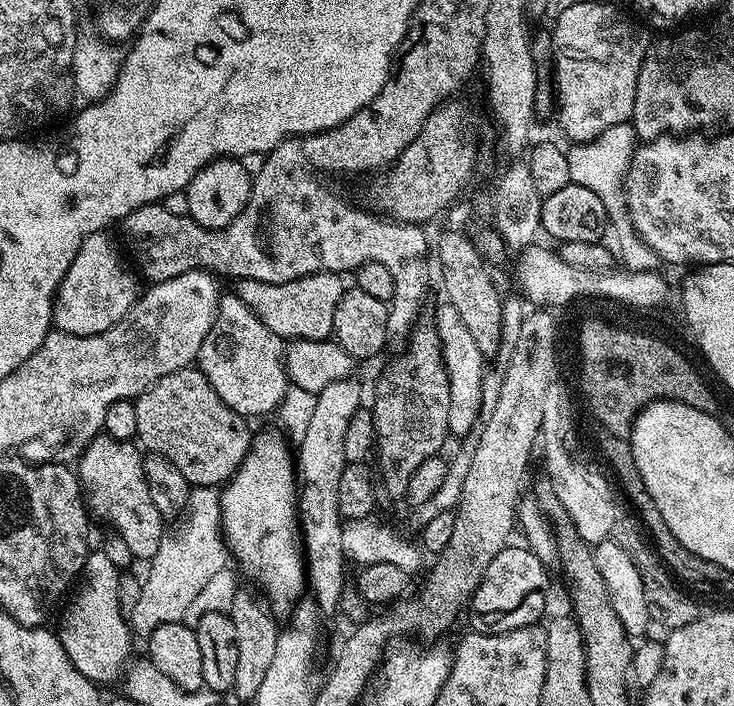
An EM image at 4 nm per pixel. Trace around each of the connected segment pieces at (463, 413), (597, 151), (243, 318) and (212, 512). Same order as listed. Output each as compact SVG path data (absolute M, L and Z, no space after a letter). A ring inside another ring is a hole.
M447 302L436 312L434 331L436 339L440 341L440 352L444 355L444 368L448 371L448 385L450 386L450 414L448 415L448 430L452 434L468 432L477 427L480 416L480 403L484 400L484 364L486 358L482 350L478 350L478 342L466 330L462 318L458 318L458 310Z
M631 123L619 124L618 126L610 126L610 130L602 130L602 134L598 134L598 138L594 138L593 140L589 140L587 144L581 144L579 146L572 146L567 149L568 161L570 162L570 178L572 179L572 183L577 184L578 186L586 186L589 190L589 193L593 197L596 196L600 199L600 204L602 207L608 211L608 220L612 223L614 240L624 240L624 244L628 244L628 252L624 252L623 256L628 256L628 263L625 264L624 268L628 267L630 264L636 264L636 252L644 252L644 248L640 248L640 244L636 244L636 240L632 240L632 233L634 230L632 229L632 220L628 216L628 199L624 196L624 173L628 171L628 162L633 152L636 151L638 147L638 137L636 135L635 130L632 129Z
M234 294L220 297L216 321L202 342L198 357L200 373L214 386L218 398L239 416L253 418L275 413L289 393L288 372L284 369L285 341L270 330Z
M193 487L188 494L187 506L176 534L165 533L158 553L149 561L148 574L143 577L139 600L128 614L133 633L146 640L158 626L183 621L186 611L199 591L213 575L229 565L230 553L220 531L219 491L210 487Z

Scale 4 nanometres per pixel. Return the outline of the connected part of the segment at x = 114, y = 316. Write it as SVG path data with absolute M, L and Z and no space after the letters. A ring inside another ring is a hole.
M104 232L90 234L90 238L82 242L74 262L70 262L70 270L66 270L52 304L55 331L71 336L102 334L118 323L136 304L138 296L132 291L136 288L137 277L127 263L124 265L122 261L116 260L116 248L106 237Z

